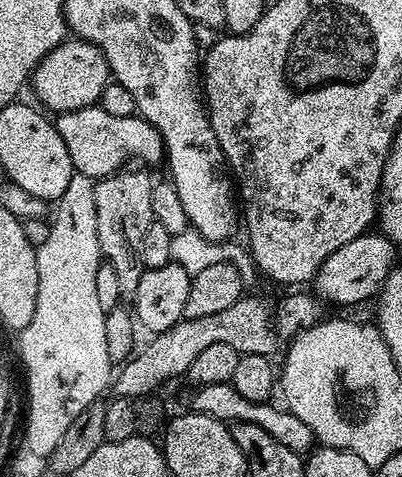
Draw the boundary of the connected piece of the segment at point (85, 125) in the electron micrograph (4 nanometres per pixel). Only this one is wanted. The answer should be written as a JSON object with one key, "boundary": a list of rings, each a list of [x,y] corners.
{"boundary":[[[94,105],[62,111],[56,116],[55,126],[59,137],[63,137],[63,145],[67,145],[67,153],[71,153],[74,172],[86,175],[94,181],[105,179],[126,166],[128,159],[138,159],[138,164],[157,163],[166,158],[165,138],[160,130],[151,126],[148,121],[137,115],[131,117],[115,117],[107,113],[101,106]]]}

